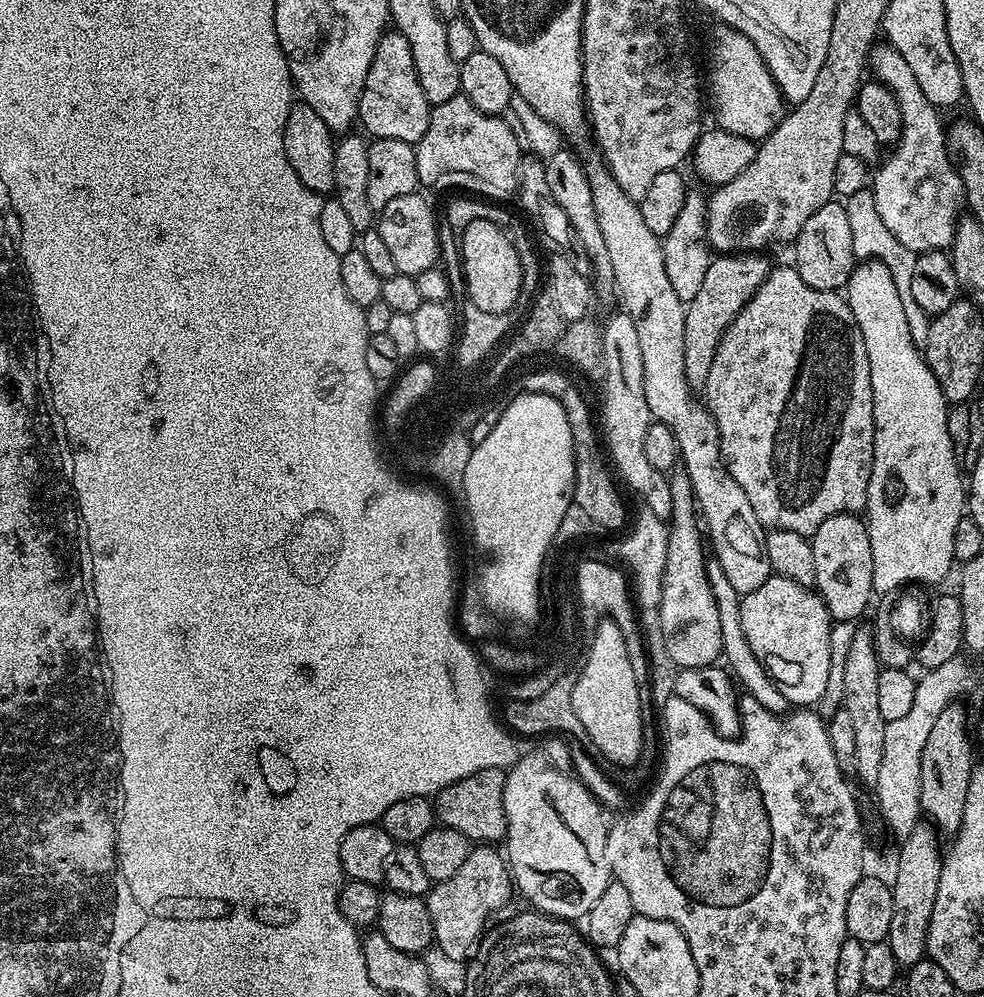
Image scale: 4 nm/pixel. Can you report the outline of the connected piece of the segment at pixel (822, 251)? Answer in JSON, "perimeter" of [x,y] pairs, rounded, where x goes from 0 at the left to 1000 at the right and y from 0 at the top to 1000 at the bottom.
{"perimeter":[[[842,203],[827,211],[827,215],[819,219],[819,227],[815,227],[815,231],[809,236],[807,248],[809,248],[807,268],[815,283],[819,283],[819,287],[836,293],[857,290],[862,280],[866,278],[866,270],[872,261],[868,255],[864,223],[860,219],[857,204]]]}

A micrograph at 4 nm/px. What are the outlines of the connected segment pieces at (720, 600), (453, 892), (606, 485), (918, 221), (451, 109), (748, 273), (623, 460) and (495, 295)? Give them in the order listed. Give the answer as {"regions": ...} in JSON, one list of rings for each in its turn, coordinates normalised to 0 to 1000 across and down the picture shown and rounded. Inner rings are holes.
{"regions":[[[[726,560],[721,561],[717,568],[717,580],[724,589],[726,605],[730,607],[730,624],[734,628],[734,662],[739,673],[746,679],[747,685],[759,697],[774,704],[774,708],[778,708],[778,712],[790,716],[800,715],[803,707],[799,696],[795,696],[792,688],[785,683],[785,678],[774,668],[774,664],[770,664],[770,656],[766,656],[766,652],[762,652],[762,644],[758,644],[758,635],[754,633],[754,612],[752,611],[754,595],[746,592],[746,588],[742,588],[742,580],[738,580],[734,568]]],[[[484,849],[477,854],[474,865],[459,880],[452,883],[444,883],[436,891],[433,906],[437,913],[437,925],[439,926],[439,938],[442,950],[447,950],[447,955],[455,963],[477,964],[483,957],[488,947],[488,940],[492,938],[497,930],[500,918],[507,911],[512,911],[516,907],[516,902],[522,899],[522,888],[520,886],[520,876],[516,873],[515,862],[511,858],[504,856],[505,852],[500,849]]],[[[553,369],[550,373],[535,374],[529,379],[528,385],[529,390],[555,395],[559,399],[563,399],[569,404],[571,411],[575,411],[575,423],[579,423],[579,439],[583,443],[583,491],[581,492],[581,499],[588,501],[588,507],[592,508],[593,513],[598,514],[599,518],[620,526],[624,530],[633,529],[634,502],[630,498],[629,491],[626,490],[627,482],[624,480],[623,474],[620,472],[619,462],[612,452],[607,426],[606,429],[602,426],[602,413],[598,410],[592,395],[585,390],[584,383],[575,374],[568,373],[565,369]]],[[[943,116],[943,185],[931,185],[931,173],[897,173],[891,168],[884,181],[884,191],[896,223],[917,247],[932,255],[966,248],[972,223],[982,202],[977,177],[964,158],[957,116]]],[[[471,94],[457,98],[457,102],[442,105],[435,113],[433,134],[429,134],[429,138],[421,146],[427,185],[433,187],[441,184],[446,177],[464,173],[467,177],[485,177],[490,184],[500,185],[501,191],[508,197],[523,198],[528,188],[530,140],[525,129],[519,123],[516,125],[512,119],[511,115],[496,116],[490,110],[486,110]]],[[[732,255],[721,264],[717,279],[713,279],[713,288],[703,301],[698,302],[695,310],[693,364],[697,366],[697,383],[704,391],[714,390],[722,363],[726,361],[736,332],[772,290],[782,272],[783,264],[776,255]]],[[[627,311],[618,322],[613,322],[614,335],[614,429],[612,425],[612,441],[620,458],[621,468],[631,482],[635,481],[648,496],[654,497],[653,509],[658,513],[669,516],[669,520],[678,523],[683,517],[683,501],[681,499],[680,478],[670,473],[657,459],[657,431],[664,425],[661,407],[657,407],[657,389],[652,375],[652,351],[648,348],[648,331],[644,331],[644,321],[633,311]]],[[[482,222],[466,234],[467,257],[472,260],[472,285],[476,288],[475,300],[482,307],[494,311],[497,315],[511,317],[519,314],[524,304],[530,299],[532,287],[530,267],[527,265],[526,252],[518,245],[513,230],[496,222]]]]}

